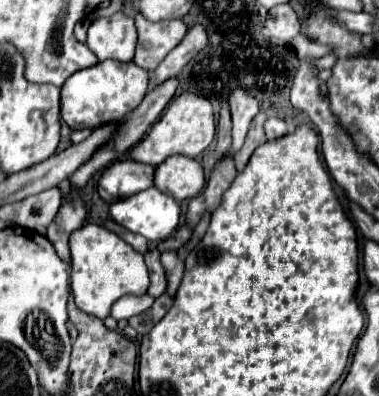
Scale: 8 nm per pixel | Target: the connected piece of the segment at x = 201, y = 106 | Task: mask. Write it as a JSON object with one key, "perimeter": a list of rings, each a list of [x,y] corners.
{"perimeter":[[[181,93],[177,95],[161,115],[161,119],[151,127],[149,133],[133,147],[129,149],[129,157],[133,161],[141,161],[147,165],[157,167],[163,163],[169,155],[185,155],[185,157],[197,157],[203,153],[209,143],[215,137],[215,119],[213,119],[213,109],[211,103],[205,97],[193,95],[193,93]]]}

